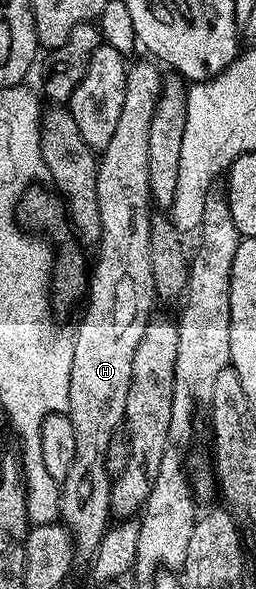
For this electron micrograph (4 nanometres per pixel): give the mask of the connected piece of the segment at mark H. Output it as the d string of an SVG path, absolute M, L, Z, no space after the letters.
M152 60L137 61L130 64L127 68L127 87L123 95L123 115L119 115L119 124L115 127L115 135L111 135L111 143L107 143L105 149L100 150L99 160L97 162L97 198L99 199L99 219L101 220L101 239L99 248L101 251L97 255L97 266L92 266L91 276L87 281L87 302L89 306L85 309L85 314L81 317L81 322L77 325L77 333L73 337L73 358L71 359L71 387L69 388L69 408L67 416L71 419L71 427L75 427L75 460L71 463L71 472L67 479L60 484L61 486L61 515L60 520L66 529L73 534L73 552L78 562L92 562L97 556L97 549L101 545L101 540L106 529L111 524L111 491L113 483L107 471L107 447L111 444L111 439L122 428L125 419L125 408L127 407L127 387L131 387L131 363L135 360L135 351L139 348L139 341L147 331L149 322L154 316L153 304L158 304L159 298L155 291L155 275L151 267L151 198L149 195L149 176L147 175L147 135L151 135L151 115L155 115L155 107L159 103L161 94L161 83L163 73Z

